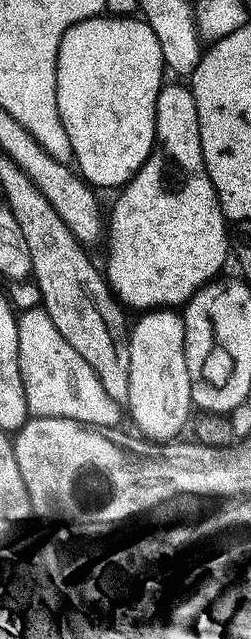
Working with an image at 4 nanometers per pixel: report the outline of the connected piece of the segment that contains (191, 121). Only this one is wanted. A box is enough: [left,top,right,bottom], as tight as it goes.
[108,84,232,310]

